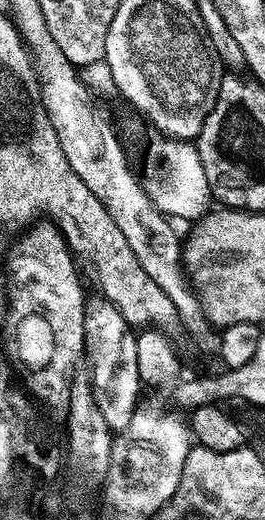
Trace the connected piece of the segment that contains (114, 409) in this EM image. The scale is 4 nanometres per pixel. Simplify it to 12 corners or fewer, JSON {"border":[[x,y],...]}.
{"border":[[107,297],[85,301],[95,403],[122,432],[143,392],[137,332]]}

